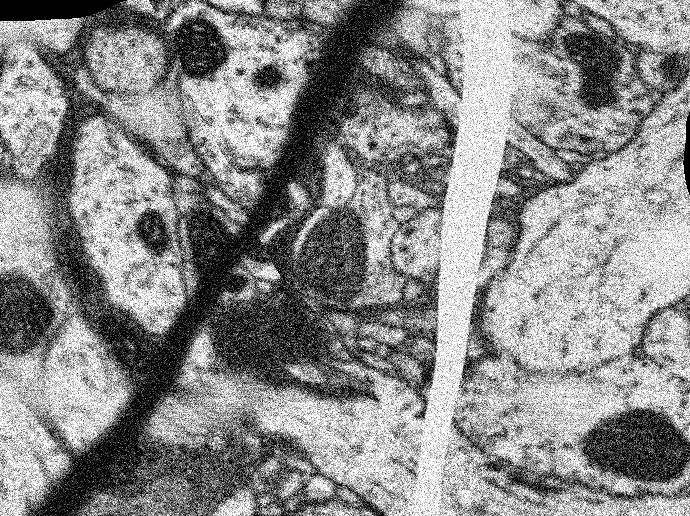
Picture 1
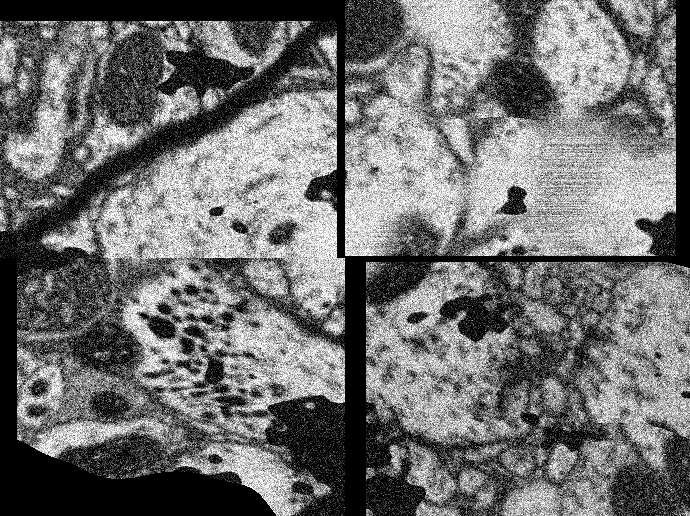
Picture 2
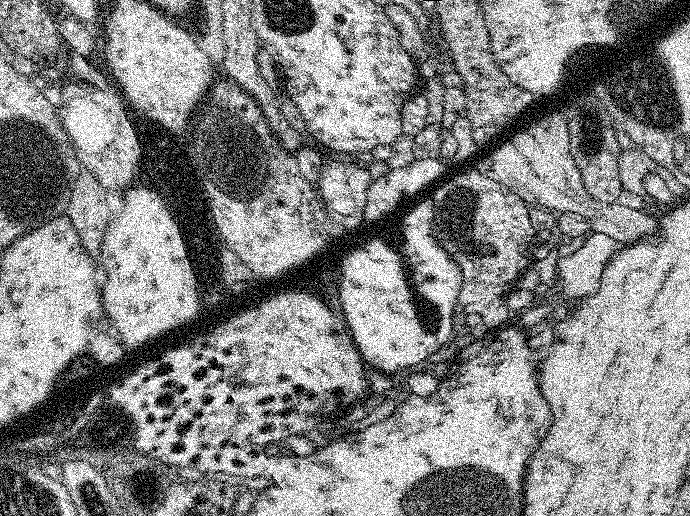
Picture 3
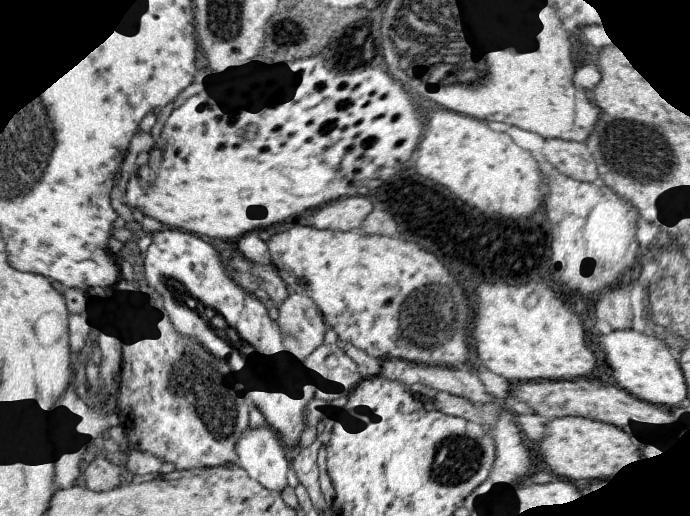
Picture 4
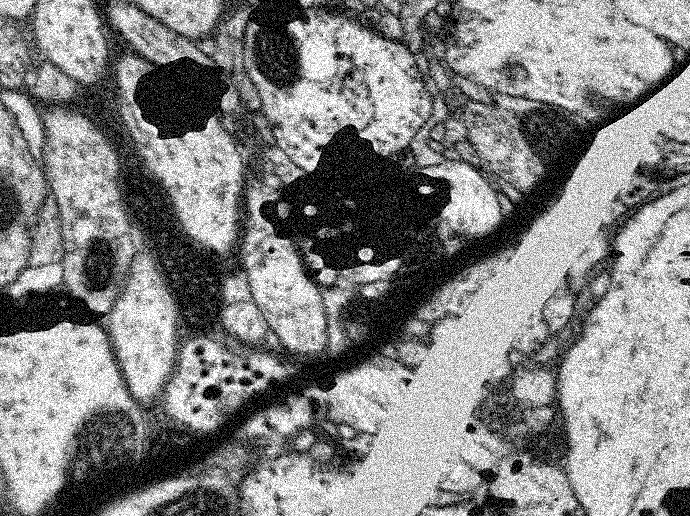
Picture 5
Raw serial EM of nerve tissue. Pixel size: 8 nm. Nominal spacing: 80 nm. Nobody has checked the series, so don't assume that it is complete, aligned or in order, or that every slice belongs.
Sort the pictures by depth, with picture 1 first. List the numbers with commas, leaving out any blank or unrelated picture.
1, 5, 2, 4, 3

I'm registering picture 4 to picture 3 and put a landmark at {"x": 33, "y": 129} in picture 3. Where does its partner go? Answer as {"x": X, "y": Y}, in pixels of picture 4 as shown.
{"x": 654, "y": 185}

